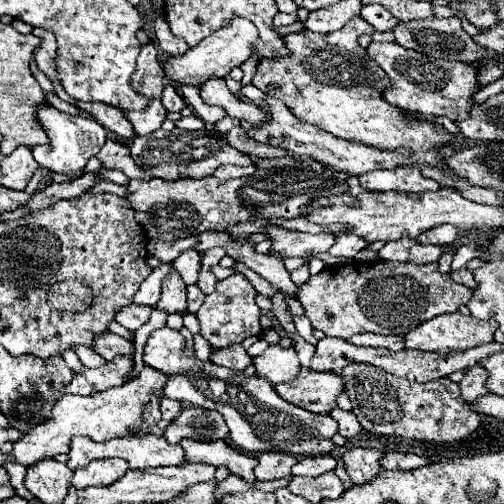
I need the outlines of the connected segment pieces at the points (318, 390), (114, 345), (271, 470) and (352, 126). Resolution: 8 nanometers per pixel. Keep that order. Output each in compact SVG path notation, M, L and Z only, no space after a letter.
M301 372L295 382L275 384L275 392L299 408L325 414L335 408L335 398L343 392L343 384L325 382L325 376L319 372Z
M103 334L103 338L99 338L99 342L95 344L95 352L101 354L107 360L113 360L117 356L135 356L135 346L133 342L117 336L117 334Z
M263 452L257 456L257 460L259 460L259 464L255 466L257 480L275 480L291 476L291 466L299 462L295 456L283 452Z
M355 16L351 22L347 22L341 30L335 34L313 34L309 30L303 32L293 32L287 34L287 56L279 56L273 60L263 60L257 66L257 74L253 76L253 86L263 90L267 96L277 98L289 106L289 110L295 114L297 120L309 122L309 124L319 124L325 132L343 138L343 140L359 140L367 146L375 148L409 148L413 152L413 158L425 164L435 164L435 154L439 154L439 146L447 144L451 140L451 134L445 132L439 124L433 122L423 122L423 120L413 120L407 118L403 110L397 106L391 106L389 102L383 100L381 90L389 86L385 72L377 66L375 60L367 56L367 52L359 46L357 38L361 34L373 34L375 28L367 24L361 16Z

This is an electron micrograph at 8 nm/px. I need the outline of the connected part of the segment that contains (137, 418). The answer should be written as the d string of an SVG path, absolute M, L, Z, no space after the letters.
M145 366L137 378L131 382L111 388L105 392L99 392L95 396L63 396L59 402L53 406L53 416L51 420L43 422L43 426L35 426L35 430L29 430L19 438L19 442L13 444L11 460L21 462L23 466L31 466L37 460L43 458L55 458L57 454L67 454L69 444L75 436L85 436L95 442L105 442L113 438L123 438L127 434L133 434L135 430L141 430L143 426L143 410L149 404L153 396L159 396L163 392L165 384L169 380L169 374L155 370L151 366Z

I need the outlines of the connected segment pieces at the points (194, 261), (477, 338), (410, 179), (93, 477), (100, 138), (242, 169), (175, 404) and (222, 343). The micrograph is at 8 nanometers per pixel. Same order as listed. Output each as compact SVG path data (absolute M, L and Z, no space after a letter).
M187 250L173 262L173 266L185 284L197 284L197 276L201 270L201 254L197 250Z
M459 312L441 314L405 334L405 348L447 354L451 350L487 344L493 340L493 332L495 328L487 320L463 316Z
M399 166L395 170L375 170L359 176L363 190L399 190L399 192L435 192L441 186L425 178L415 166Z
M120 458L98 459L83 468L77 468L71 484L81 490L83 486L109 486L128 470L128 464Z
M45 106L39 110L39 122L43 122L43 128L47 130L49 136L49 146L35 146L33 148L33 158L37 160L39 166L55 172L55 174L65 174L65 176L75 176L77 172L81 172L85 168L85 164L89 162L91 156L95 156L105 138L107 132L105 128L89 118L81 118L81 116L71 116L71 114L63 114L59 110L55 110L53 106Z
M219 166L219 170L213 174L215 178L235 178L235 176L249 176L255 172L255 166Z
M161 398L161 412L163 412L163 418L159 420L159 428L161 430L165 430L171 422L173 422L173 418L181 412L181 402L179 400L169 400L169 398Z
M233 274L217 282L213 294L207 294L197 318L201 324L201 336L211 342L213 348L227 348L231 344L241 344L249 336L259 336L261 308L255 304L255 294L249 294L249 280L243 274Z

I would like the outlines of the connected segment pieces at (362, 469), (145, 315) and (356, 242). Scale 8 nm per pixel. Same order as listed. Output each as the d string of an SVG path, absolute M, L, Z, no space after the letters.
M351 448L341 458L345 462L351 480L355 484L367 484L379 476L383 456L385 452L375 448Z
M133 304L133 306L127 306L127 308L123 308L119 314L117 314L117 322L121 324L121 326L125 326L125 328L129 328L129 330L137 330L137 328L141 328L149 318L151 318L151 314L153 314L153 306L139 306L139 304Z
M339 234L335 238L335 244L329 248L329 254L341 258L353 258L363 248L367 248L367 242L363 242L363 238L355 234Z

